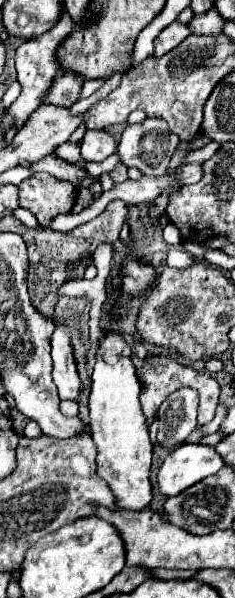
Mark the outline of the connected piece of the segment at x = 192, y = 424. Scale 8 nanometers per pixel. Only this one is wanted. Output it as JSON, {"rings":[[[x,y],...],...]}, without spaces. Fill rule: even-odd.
{"rings":[[[194,389],[174,391],[158,409],[157,441],[167,449],[185,442],[196,429],[198,393]]]}

